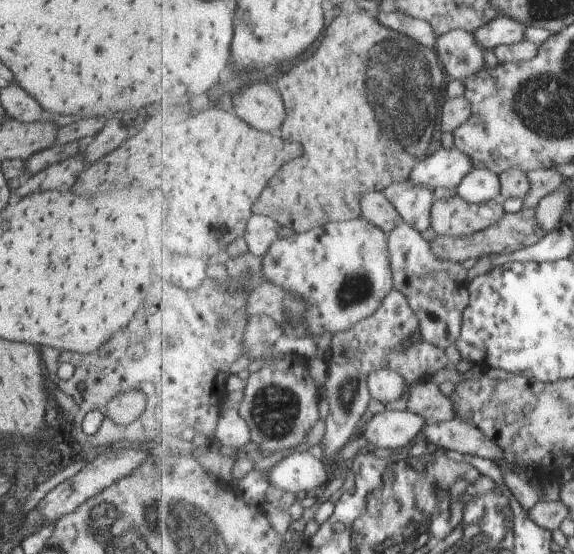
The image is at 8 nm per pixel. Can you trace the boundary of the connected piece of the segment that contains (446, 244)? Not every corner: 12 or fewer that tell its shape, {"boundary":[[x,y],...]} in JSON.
{"boundary":[[522,208],[471,236],[430,241],[438,259],[462,263],[533,246],[549,231]]}

